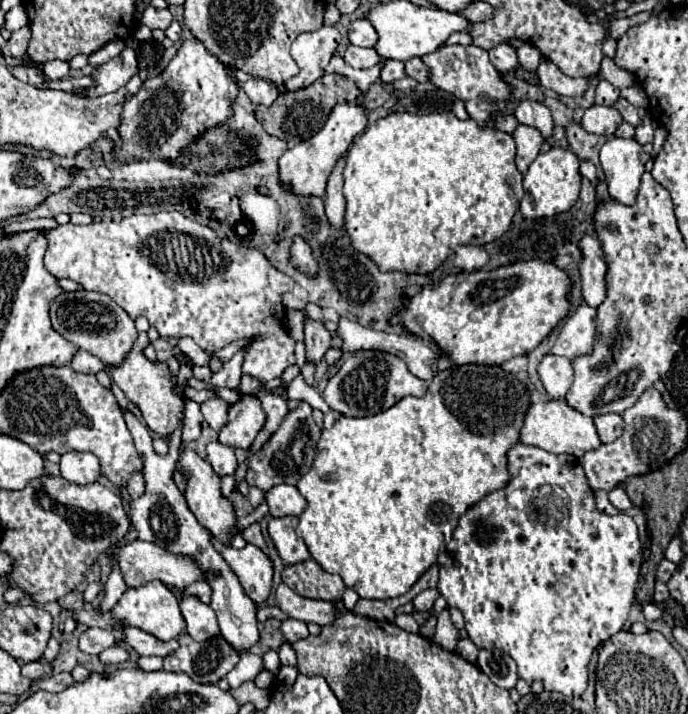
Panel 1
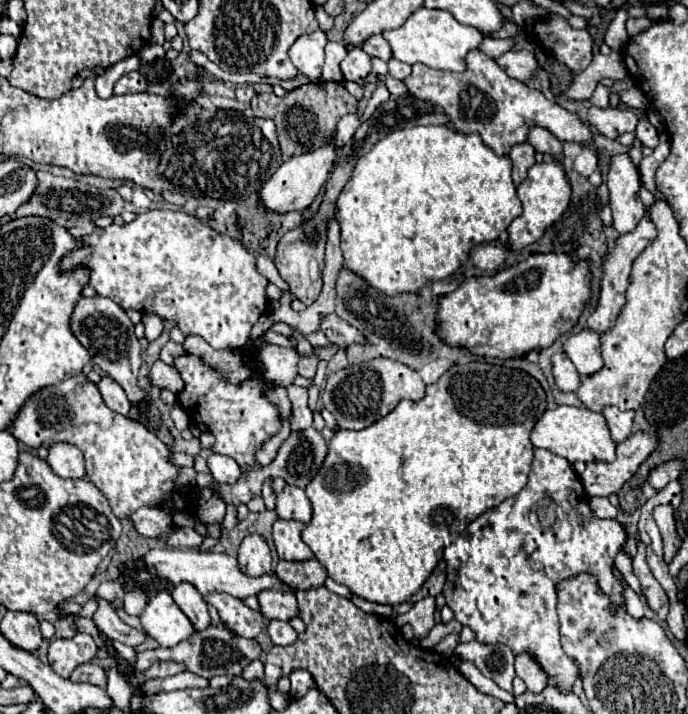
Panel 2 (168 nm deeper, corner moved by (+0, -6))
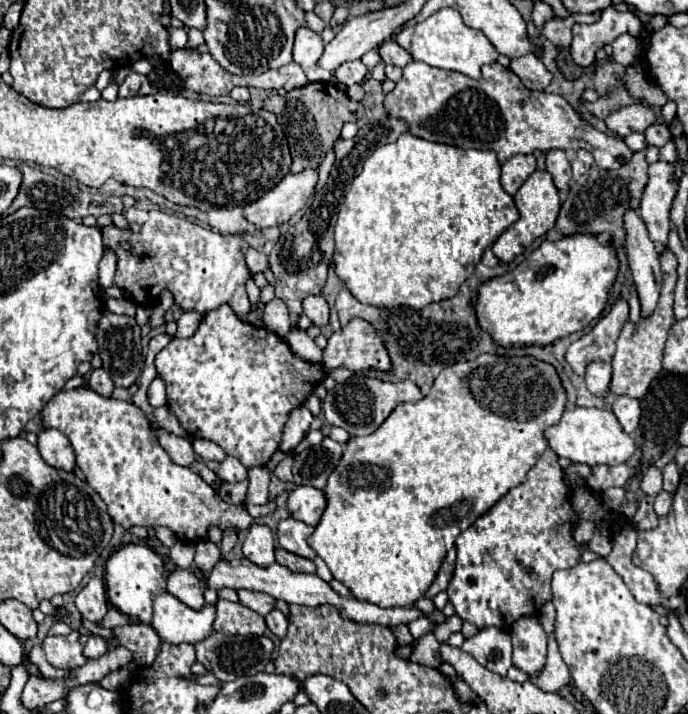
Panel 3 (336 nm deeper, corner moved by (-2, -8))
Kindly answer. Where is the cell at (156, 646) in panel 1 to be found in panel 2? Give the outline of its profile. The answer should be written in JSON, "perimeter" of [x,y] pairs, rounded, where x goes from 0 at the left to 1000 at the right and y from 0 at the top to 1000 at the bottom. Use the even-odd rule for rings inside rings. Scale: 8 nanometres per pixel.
{"perimeter":[[[137,835],[137,838],[142,840],[142,854],[137,857],[134,868],[140,871],[140,877],[145,880],[145,885],[148,885],[154,894],[160,894],[160,896],[174,896],[174,899],[180,899],[180,902],[186,902],[186,905],[201,905],[201,902],[209,896],[209,888],[206,888],[206,885],[201,885],[198,880],[183,877],[183,874],[172,866],[172,860],[169,860],[169,854],[160,849],[160,843],[154,843],[154,840],[145,838],[145,835]]]}

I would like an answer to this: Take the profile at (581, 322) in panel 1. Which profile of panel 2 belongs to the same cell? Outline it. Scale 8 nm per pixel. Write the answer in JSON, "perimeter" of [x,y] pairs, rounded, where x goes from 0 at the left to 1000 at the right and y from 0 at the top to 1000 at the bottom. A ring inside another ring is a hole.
{"perimeter":[[[855,459],[837,471],[828,471],[820,479],[820,493],[834,507],[846,529],[866,524],[878,513],[872,499],[872,471]]]}

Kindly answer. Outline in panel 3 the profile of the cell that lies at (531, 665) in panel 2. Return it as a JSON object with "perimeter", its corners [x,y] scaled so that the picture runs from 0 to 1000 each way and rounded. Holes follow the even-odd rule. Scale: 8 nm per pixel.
{"perimeter":[[[779,863],[756,866],[744,880],[744,930],[767,947],[782,947],[794,930],[794,885]]]}

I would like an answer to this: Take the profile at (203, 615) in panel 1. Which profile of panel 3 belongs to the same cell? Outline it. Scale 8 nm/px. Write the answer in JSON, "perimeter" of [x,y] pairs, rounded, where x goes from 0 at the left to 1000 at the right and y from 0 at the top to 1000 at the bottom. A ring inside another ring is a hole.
{"perimeter":[[[253,798],[244,807],[244,829],[270,849],[276,849],[279,854],[294,854],[297,849],[294,815],[276,798]]]}

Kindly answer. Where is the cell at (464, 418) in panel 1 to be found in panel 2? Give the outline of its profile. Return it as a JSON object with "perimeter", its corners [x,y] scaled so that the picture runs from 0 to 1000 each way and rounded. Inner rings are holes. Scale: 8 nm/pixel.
{"perimeter":[[[689,504],[680,510],[660,510],[654,518],[648,518],[631,538],[625,538],[619,543],[619,555],[608,563],[599,560],[584,560],[564,583],[552,585],[549,591],[544,591],[541,597],[529,599],[529,602],[494,602],[477,625],[477,639],[465,655],[465,661],[456,667],[456,672],[448,678],[445,692],[453,703],[456,711],[456,723],[451,728],[451,734],[445,737],[445,742],[439,745],[439,756],[453,768],[456,779],[465,784],[465,790],[474,796],[477,807],[497,818],[506,821],[509,829],[515,829],[517,835],[535,840],[535,843],[547,843],[547,846],[584,846],[590,840],[596,840],[599,832],[605,832],[610,826],[610,821],[619,815],[619,810],[628,804],[628,798],[634,796],[634,790],[642,784],[642,770],[645,770],[645,756],[642,756],[642,734],[651,734],[654,723],[670,725],[672,730],[692,728],[698,720],[703,720],[706,714],[718,711],[721,706],[733,703],[735,697],[753,692],[765,675],[767,675],[767,661],[773,655],[773,644],[776,644],[776,625],[770,619],[770,605],[776,599],[776,594],[782,591],[782,585],[794,577],[797,560],[794,560],[794,549],[785,541],[785,535],[779,529],[773,529],[767,521],[753,518],[753,515],[735,515],[727,510],[709,510],[703,504]]]}

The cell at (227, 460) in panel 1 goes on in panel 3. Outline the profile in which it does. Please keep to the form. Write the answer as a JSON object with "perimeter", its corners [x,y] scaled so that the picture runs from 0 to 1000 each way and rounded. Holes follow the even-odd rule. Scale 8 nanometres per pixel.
{"perimeter":[[[328,639],[323,647],[320,647],[320,655],[317,655],[317,669],[323,675],[349,675],[349,672],[358,672],[360,669],[360,661],[358,655],[349,650],[346,641],[340,639]]]}

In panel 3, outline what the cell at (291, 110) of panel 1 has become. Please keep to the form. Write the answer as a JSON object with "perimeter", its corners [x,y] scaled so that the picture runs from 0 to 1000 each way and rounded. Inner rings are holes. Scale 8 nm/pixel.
{"perimeter":[[[474,115],[445,118],[442,123],[430,123],[419,129],[413,137],[404,132],[392,132],[384,140],[384,154],[392,154],[404,165],[404,174],[416,188],[424,216],[424,232],[422,232],[424,241],[436,241],[448,232],[465,232],[474,213],[491,196],[497,176],[503,171],[517,171],[529,157],[523,143],[512,143],[485,118],[474,118]]]}

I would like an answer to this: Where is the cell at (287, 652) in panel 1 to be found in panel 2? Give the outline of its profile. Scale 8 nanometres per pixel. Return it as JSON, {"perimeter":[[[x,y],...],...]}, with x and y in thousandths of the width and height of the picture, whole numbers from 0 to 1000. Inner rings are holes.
{"perimeter":[[[445,938],[424,941],[422,955],[424,955],[424,966],[422,966],[424,978],[439,978],[451,964],[462,964],[459,955],[456,955],[456,950],[453,950],[453,944],[445,941]]]}

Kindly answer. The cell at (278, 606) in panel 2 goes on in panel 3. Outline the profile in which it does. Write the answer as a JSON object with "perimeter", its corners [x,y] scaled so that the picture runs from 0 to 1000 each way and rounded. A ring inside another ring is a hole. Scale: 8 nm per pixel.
{"perimeter":[[[346,826],[349,835],[349,846],[360,849],[363,854],[387,863],[392,854],[401,852],[401,838],[384,829],[363,829],[363,826]]]}

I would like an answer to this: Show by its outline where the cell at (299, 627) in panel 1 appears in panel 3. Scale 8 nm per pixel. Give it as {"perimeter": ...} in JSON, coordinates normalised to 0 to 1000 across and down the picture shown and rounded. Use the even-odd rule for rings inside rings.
{"perimeter":[[[395,854],[387,863],[387,877],[392,880],[392,885],[398,891],[404,891],[410,896],[416,891],[416,882],[419,882],[419,868],[416,868],[416,863],[407,854]]]}

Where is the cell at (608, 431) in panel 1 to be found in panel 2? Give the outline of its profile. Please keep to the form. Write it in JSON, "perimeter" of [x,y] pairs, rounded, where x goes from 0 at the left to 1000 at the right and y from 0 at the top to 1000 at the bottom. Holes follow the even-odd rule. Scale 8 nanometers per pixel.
{"perimeter":[[[881,569],[878,571],[878,585],[884,588],[884,597],[890,602],[890,613],[895,619],[907,619],[916,608],[919,608],[919,585],[922,585],[922,574],[898,574],[895,569]]]}

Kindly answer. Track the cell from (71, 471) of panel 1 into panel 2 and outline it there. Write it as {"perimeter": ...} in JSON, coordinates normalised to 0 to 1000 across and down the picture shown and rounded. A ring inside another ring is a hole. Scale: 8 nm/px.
{"perimeter":[[[81,619],[70,627],[70,641],[67,647],[73,650],[73,655],[90,667],[90,669],[122,669],[122,639],[119,633],[99,622],[99,619]]]}

